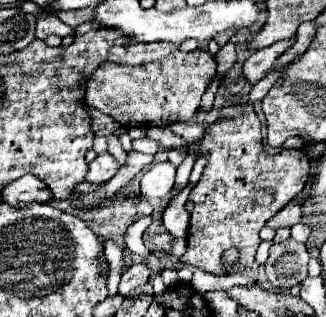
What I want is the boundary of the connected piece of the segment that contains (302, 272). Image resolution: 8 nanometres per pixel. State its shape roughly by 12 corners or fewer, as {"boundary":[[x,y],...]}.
{"boundary":[[294,239],[274,243],[264,265],[272,287],[290,289],[308,275],[310,255]]}

